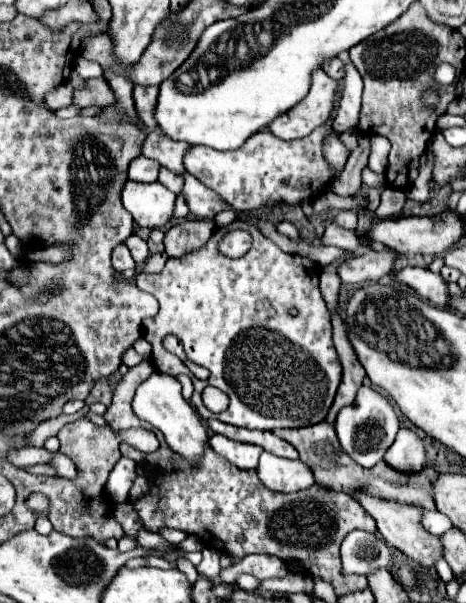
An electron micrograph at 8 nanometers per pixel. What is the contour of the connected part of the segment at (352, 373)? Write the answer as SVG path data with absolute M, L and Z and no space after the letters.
M338 308L334 310L334 318L332 318L332 326L334 326L334 346L336 346L336 352L338 352L338 358L342 362L342 384L338 388L338 394L336 394L336 400L334 400L334 406L330 408L326 420L334 422L336 420L336 414L342 406L346 404L352 404L354 402L354 396L358 392L358 388L362 386L362 380L366 376L362 364L358 362L356 358L356 352L348 340L348 334L346 334L346 324L344 320L340 318L340 312Z

